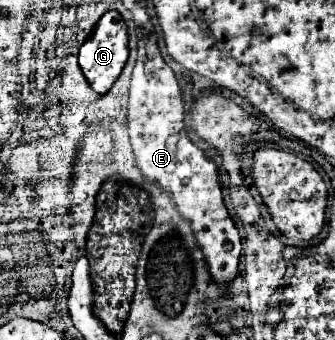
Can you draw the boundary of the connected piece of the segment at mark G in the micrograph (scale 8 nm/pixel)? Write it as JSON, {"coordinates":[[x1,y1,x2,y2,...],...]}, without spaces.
{"coordinates":[[124,20,98,22,90,40,82,44,78,58,90,86,98,94,108,92,128,58,128,28]]}

